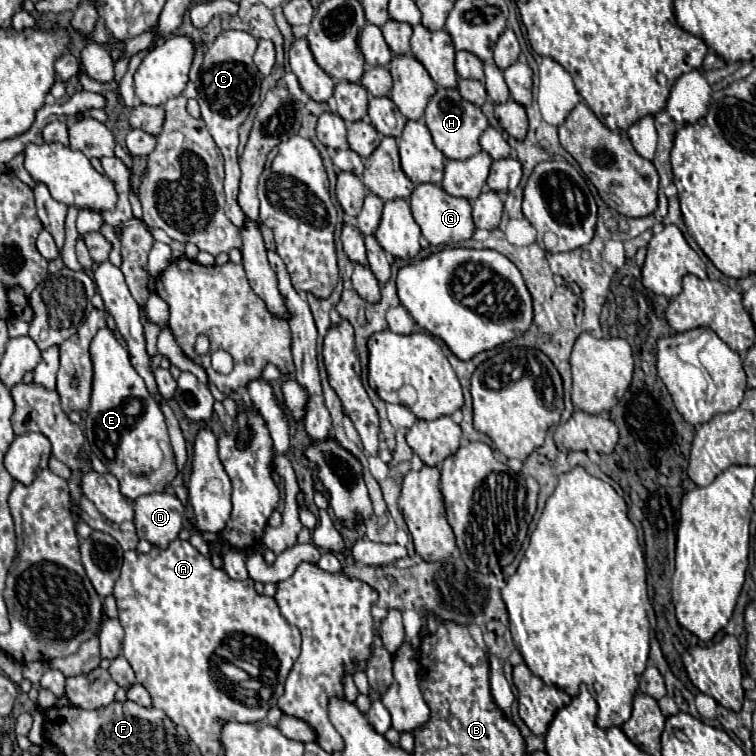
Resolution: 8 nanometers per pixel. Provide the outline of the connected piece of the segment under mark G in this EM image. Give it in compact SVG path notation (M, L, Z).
M432 182L418 184L410 196L410 208L412 208L412 216L414 216L416 224L422 230L422 236L434 246L452 246L456 242L468 240L468 238L472 238L472 234L476 230L474 220L472 220L470 202L464 198L448 196L438 184L432 184Z

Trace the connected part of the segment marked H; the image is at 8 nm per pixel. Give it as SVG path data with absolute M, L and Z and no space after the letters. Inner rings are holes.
M438 88L436 94L430 98L426 114L424 114L424 124L428 126L436 148L446 156L454 160L466 160L474 154L478 154L480 148L480 136L488 128L488 120L482 114L480 108L474 104L468 104L462 100L460 92L456 88Z

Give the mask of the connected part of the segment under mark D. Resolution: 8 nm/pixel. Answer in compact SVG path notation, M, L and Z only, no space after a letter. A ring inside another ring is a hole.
M152 492L134 500L134 524L140 538L166 546L182 530L184 506L172 492Z

